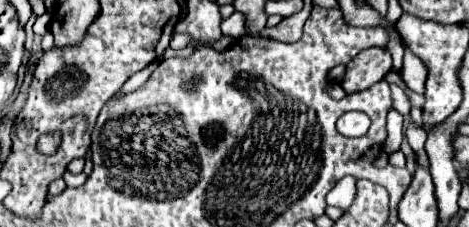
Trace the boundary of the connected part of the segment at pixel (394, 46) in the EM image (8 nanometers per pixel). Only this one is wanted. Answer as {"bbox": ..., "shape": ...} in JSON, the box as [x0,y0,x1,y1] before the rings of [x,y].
{"bbox":[387,30,403,72],"shape":[[[389,30],[389,34],[391,34],[391,40],[387,44],[387,50],[389,50],[391,58],[393,58],[393,70],[399,72],[401,70],[401,60],[403,60],[403,46],[401,46],[401,42],[397,38],[397,32]]]}

